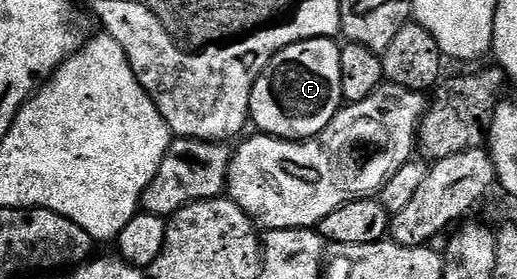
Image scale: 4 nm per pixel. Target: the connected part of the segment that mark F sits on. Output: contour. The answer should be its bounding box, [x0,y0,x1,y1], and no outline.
[250,37,345,141]

